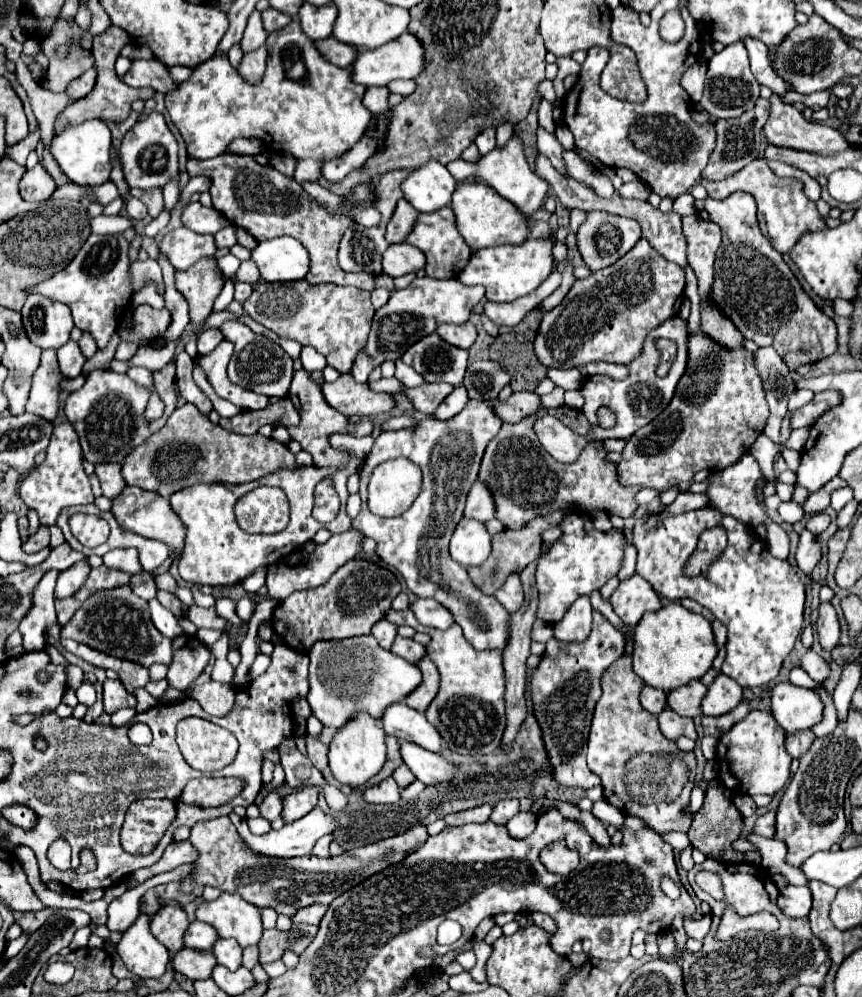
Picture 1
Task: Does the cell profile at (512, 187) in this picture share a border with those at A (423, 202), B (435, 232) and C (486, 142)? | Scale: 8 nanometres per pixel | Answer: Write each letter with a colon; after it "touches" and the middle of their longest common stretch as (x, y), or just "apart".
A: touches (450, 173)
B: apart
C: touches (488, 152)

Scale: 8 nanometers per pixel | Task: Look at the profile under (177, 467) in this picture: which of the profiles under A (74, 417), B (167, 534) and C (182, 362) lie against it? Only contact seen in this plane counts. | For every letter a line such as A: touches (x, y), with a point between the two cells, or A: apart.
A: touches (149, 436)
B: touches (148, 490)
C: touches (197, 408)

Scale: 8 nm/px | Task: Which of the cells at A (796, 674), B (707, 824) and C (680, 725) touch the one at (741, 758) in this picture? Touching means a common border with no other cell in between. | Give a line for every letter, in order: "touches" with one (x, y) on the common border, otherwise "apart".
A: apart
B: touches (721, 782)
C: apart

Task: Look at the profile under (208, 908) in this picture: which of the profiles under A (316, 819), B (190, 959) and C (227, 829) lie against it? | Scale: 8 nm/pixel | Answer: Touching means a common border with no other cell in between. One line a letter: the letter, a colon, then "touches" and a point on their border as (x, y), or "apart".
A: apart
B: apart
C: touches (242, 898)

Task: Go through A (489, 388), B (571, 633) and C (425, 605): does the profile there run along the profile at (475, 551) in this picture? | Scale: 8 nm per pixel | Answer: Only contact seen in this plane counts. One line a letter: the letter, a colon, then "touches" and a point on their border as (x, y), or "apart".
A: apart
B: apart
C: apart

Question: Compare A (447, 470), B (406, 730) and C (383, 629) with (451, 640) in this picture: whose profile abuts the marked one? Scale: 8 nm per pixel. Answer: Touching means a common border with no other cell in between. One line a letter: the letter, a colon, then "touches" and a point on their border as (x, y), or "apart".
A: touches (472, 644)
B: touches (436, 729)
C: touches (390, 621)

